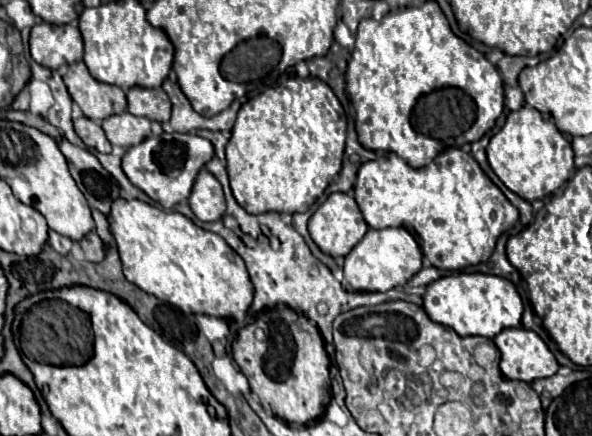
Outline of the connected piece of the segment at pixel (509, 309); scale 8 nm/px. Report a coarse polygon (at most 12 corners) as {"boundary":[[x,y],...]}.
{"boundary":[[452,274],[424,294],[426,314],[458,336],[520,326],[514,284]]}

